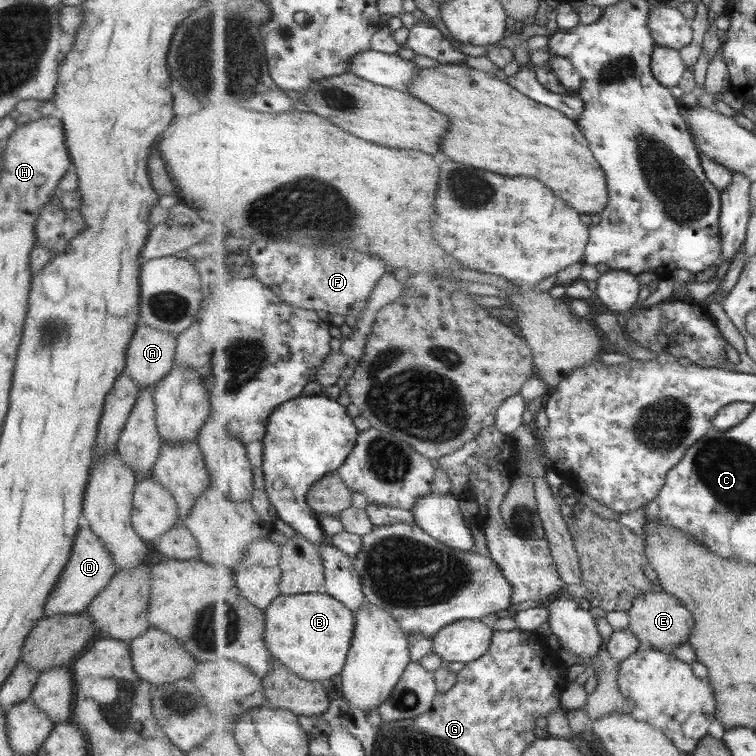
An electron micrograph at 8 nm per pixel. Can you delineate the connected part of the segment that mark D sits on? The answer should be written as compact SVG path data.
M81 523L73 540L72 550L69 560L65 563L63 571L55 581L55 585L43 605L43 616L52 616L58 614L76 614L86 610L91 599L105 588L109 579L115 574L117 568L113 564L111 554L107 548L94 536L93 532Z

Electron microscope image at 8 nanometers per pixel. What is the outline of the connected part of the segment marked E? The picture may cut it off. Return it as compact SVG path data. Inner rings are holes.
M652 592L639 595L634 602L630 614L630 629L639 638L642 645L651 646L658 650L679 646L689 643L691 630L695 628L694 613L679 600L679 597L665 592Z

